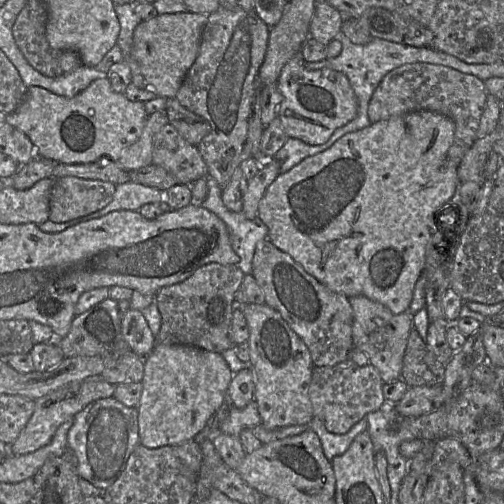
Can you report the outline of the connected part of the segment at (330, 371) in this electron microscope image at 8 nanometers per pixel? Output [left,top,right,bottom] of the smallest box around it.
[309,358,385,434]

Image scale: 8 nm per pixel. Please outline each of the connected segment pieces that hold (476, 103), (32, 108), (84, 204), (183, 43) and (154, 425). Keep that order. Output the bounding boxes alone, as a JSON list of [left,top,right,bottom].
[[368,62,488,165],[5,78,148,164],[49,176,116,222],[124,12,208,98],[138,344,233,449]]

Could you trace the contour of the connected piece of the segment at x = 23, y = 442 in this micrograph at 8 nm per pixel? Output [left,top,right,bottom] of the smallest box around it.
[9,381,116,455]

